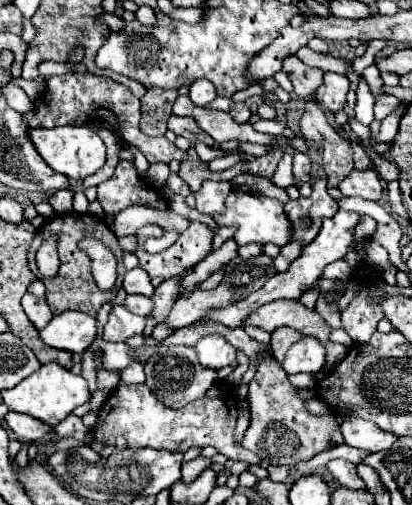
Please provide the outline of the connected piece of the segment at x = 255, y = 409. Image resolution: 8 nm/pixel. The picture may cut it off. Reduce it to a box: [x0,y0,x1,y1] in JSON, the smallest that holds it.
[241,356,343,466]

